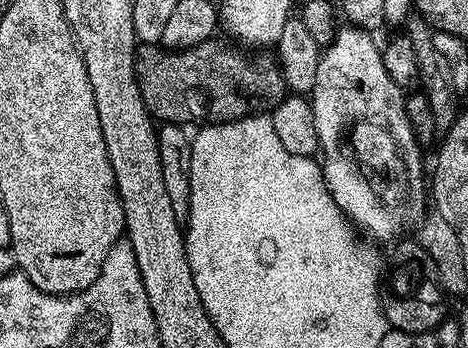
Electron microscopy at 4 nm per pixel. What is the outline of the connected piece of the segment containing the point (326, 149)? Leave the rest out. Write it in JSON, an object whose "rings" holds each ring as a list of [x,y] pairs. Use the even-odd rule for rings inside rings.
{"rings":[[[352,27],[338,28],[337,32],[333,35],[333,44],[324,46],[321,58],[319,59],[319,71],[315,71],[315,87],[311,94],[311,100],[313,102],[313,110],[315,111],[315,131],[317,132],[320,157],[319,164],[321,172],[325,175],[325,186],[329,188],[329,193],[333,196],[333,202],[343,210],[345,216],[353,222],[358,230],[364,231],[370,238],[378,237],[378,239],[373,238],[378,242],[389,240],[389,242],[392,242],[394,239],[408,234],[405,232],[409,228],[410,232],[422,220],[423,212],[421,213],[421,208],[427,205],[427,177],[426,174],[425,177],[421,174],[422,146],[418,145],[417,135],[413,132],[411,123],[407,119],[407,111],[405,110],[406,94],[397,86],[395,79],[391,79],[391,75],[387,75],[387,67],[383,67],[381,49],[369,37],[372,36],[364,29],[355,29]]]}

